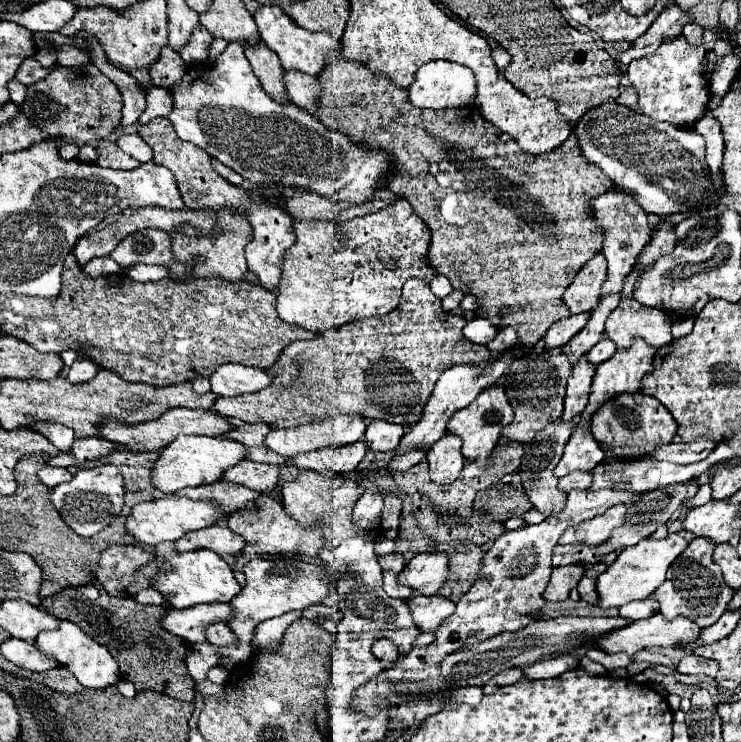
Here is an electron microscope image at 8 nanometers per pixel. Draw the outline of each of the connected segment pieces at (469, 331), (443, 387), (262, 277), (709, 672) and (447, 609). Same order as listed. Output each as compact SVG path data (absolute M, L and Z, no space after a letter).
M474 317L464 326L464 336L470 342L476 344L488 344L494 336L496 336L496 328L492 324L488 324L488 320L484 318Z
M504 354L504 356L500 356L500 358L496 358L496 360L490 360L490 364L474 364L474 366L470 366L470 364L460 364L460 366L452 366L452 368L448 368L448 370L444 370L442 372L442 376L440 376L440 380L436 382L436 388L434 388L434 394L432 394L432 398L428 400L428 404L426 404L426 408L424 408L424 416L420 418L420 422L416 422L416 426L412 426L410 430L408 430L408 434L404 434L404 438L400 440L400 448L398 448L398 452L406 452L406 450L410 450L410 448L428 448L428 446L432 446L436 440L440 440L448 430L448 420L452 418L452 414L454 412L458 412L458 410L462 410L464 406L468 406L484 388L488 388L488 386L494 386L496 384L496 380L504 374L504 370L510 366L510 362L512 362L512 356L510 354Z
M258 204L254 206L254 214L246 214L248 222L252 224L253 239L246 244L246 262L248 270L252 270L258 280L260 286L276 292L278 290L278 282L280 282L280 264L282 264L282 256L284 252L296 242L296 236L292 232L292 218L288 214L284 214L280 208L276 206L266 206L266 204Z
M690 652L680 660L676 670L680 674L706 674L706 676L714 678L716 672L718 672L718 664L712 662L712 660L704 660L704 658L700 658L700 656Z
M412 596L408 600L412 620L422 632L436 632L440 622L454 612L454 604L444 596Z

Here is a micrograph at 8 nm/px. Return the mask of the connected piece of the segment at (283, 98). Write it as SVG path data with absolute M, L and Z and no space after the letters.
M262 40L254 46L244 44L244 54L248 58L248 62L254 68L254 74L260 78L264 90L280 102L288 102L288 96L284 92L284 84L282 84L282 64L276 56L276 52L272 52Z

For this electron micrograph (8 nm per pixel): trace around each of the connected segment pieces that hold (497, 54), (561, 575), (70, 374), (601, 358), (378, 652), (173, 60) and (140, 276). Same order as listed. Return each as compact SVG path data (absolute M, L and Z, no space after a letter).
M488 36L488 44L490 44L490 48L492 48L492 58L494 58L496 66L498 66L500 70L506 68L506 66L510 64L510 54L508 54L506 50L502 50L502 48L498 46L498 42L496 42L494 38L490 38L490 36Z
M572 564L568 568L554 568L552 570L552 578L542 594L544 600L552 600L552 602L558 602L558 600L566 600L570 590L576 588L576 584L580 582L580 578L584 576L584 568L580 568L580 564Z
M80 358L72 364L72 368L66 372L66 378L72 382L72 384L78 384L78 382L88 382L92 380L96 374L98 374L98 366L88 360L88 358Z
M606 336L600 340L600 344L596 344L594 348L592 348L592 352L588 352L588 362L592 362L592 364L602 364L602 362L606 362L606 360L610 360L612 356L614 356L614 352L616 352L616 344L612 344L612 340L608 340Z
M376 640L374 646L372 646L372 652L374 652L374 656L378 660L382 660L386 664L388 662L396 662L398 656L400 656L400 650L392 640Z
M164 46L160 50L156 64L150 70L150 78L156 86L168 86L184 76L184 68L186 68L186 64L178 56L178 52L174 52L170 46Z
M137 264L128 268L127 276L142 283L156 282L160 278L168 277L168 269L164 266Z

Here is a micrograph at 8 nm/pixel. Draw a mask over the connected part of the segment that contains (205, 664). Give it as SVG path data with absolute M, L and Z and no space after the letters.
M272 556L272 558L252 558L244 566L246 574L246 586L238 596L230 600L232 604L232 618L228 620L228 628L236 634L236 642L232 646L212 646L212 644L192 644L188 656L186 656L186 668L194 682L200 682L206 678L208 668L216 664L240 664L250 658L252 654L252 640L256 626L268 618L282 616L290 610L304 610L312 604L322 604L328 596L328 586L318 578L318 572L322 566L302 562L298 558L290 556Z

